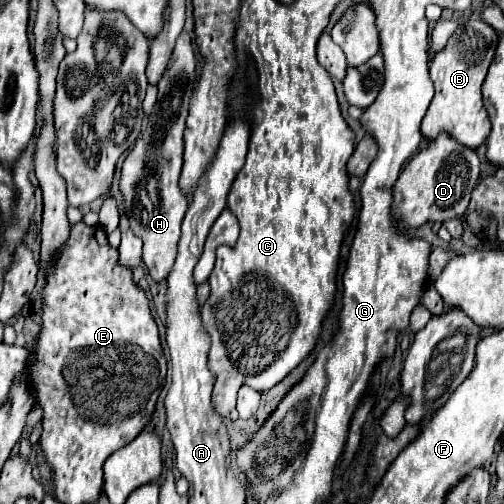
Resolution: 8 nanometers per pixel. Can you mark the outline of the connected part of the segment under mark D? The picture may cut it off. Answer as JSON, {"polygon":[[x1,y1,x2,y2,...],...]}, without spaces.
{"polygon":[[439,133,437,139,427,141,415,157,405,165,395,183,393,213,405,223,405,227,419,227,427,221,445,221,461,217,467,211,473,189,479,181,481,161,477,149,469,149,459,141,453,141,449,133]]}

